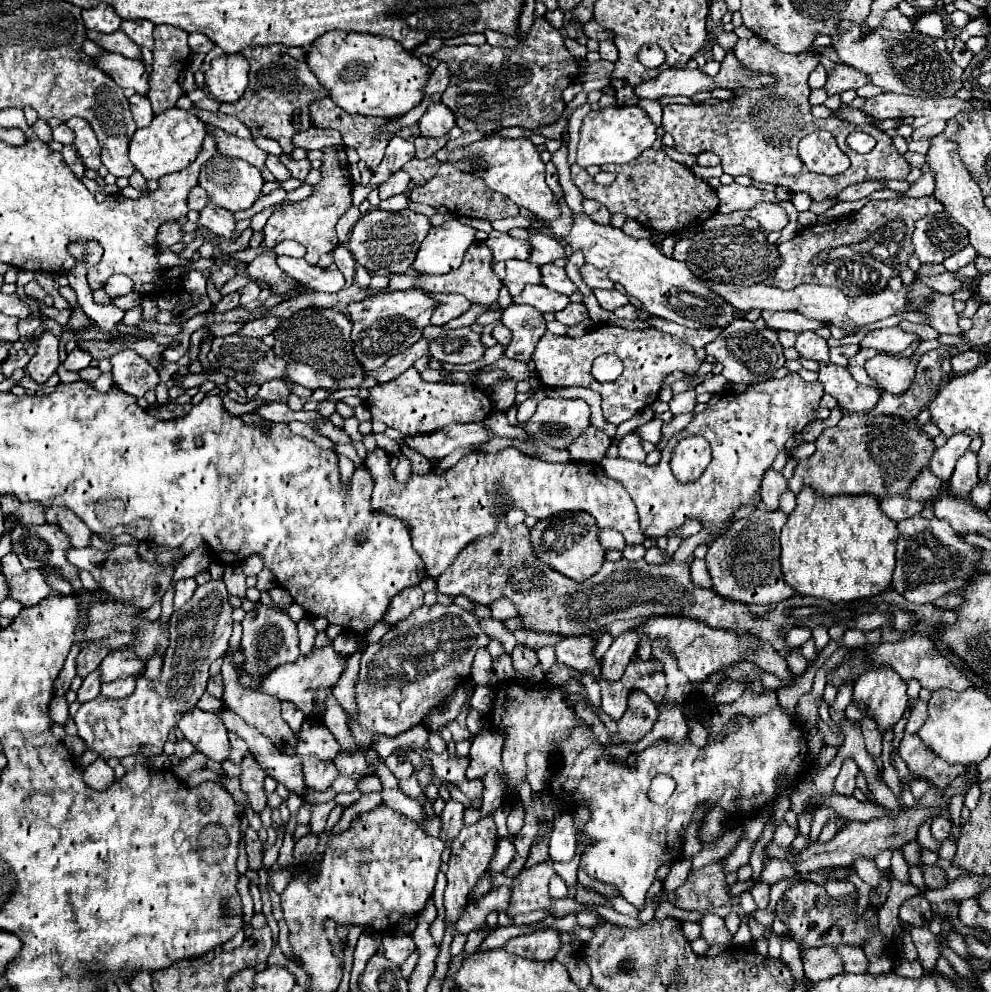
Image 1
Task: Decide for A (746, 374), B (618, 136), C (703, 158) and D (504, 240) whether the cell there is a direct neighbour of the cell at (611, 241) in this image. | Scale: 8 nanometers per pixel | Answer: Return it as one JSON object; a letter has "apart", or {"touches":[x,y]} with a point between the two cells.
{"A":{"touches":[729,324]},"B":"apart","C":"apart","D":"apart"}

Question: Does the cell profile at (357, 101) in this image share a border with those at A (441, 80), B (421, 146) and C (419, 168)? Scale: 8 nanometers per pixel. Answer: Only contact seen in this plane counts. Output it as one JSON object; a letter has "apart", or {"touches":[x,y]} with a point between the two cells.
{"A":{"touches":[428,82]},"B":"apart","C":"apart"}

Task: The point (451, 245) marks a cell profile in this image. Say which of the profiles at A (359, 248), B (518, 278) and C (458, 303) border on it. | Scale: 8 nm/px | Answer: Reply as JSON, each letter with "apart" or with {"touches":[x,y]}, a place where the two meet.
{"A":{"touches":[418,249]},"B":"apart","C":"apart"}

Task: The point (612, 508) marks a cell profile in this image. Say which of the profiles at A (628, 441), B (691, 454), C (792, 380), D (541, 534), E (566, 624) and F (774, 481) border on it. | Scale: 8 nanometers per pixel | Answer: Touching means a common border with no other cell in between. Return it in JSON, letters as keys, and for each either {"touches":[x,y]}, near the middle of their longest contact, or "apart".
{"A":"apart","B":"apart","C":{"touches":[628,494]},"D":{"touches":[574,510]},"E":{"touches":[475,538]},"F":"apart"}

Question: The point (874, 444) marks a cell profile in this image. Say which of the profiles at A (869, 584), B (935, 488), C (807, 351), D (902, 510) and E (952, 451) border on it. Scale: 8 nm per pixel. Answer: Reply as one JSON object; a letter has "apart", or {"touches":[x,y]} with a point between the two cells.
{"A":{"touches":[837,494]},"B":{"touches":[914,480]},"C":"apart","D":{"touches":[893,495]},"E":{"touches":[930,457]}}

